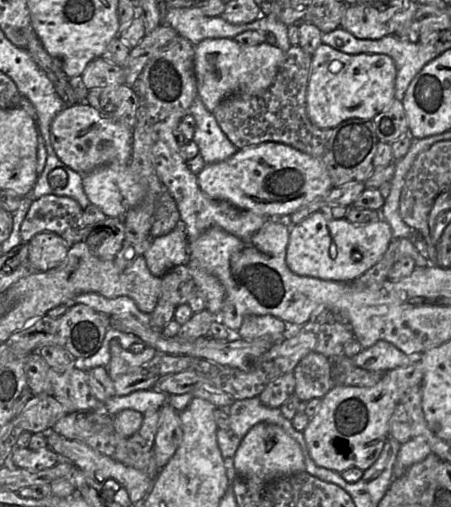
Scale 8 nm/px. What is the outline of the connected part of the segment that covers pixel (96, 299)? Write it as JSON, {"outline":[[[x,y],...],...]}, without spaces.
{"outline":[[[86,292],[77,295],[70,304],[84,304],[108,316],[131,315],[145,326],[150,323],[150,314],[140,311],[128,296],[106,298],[98,293]]]}

